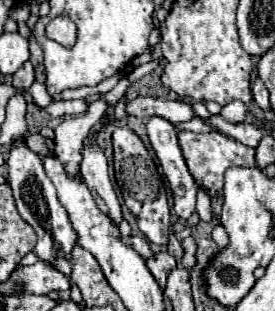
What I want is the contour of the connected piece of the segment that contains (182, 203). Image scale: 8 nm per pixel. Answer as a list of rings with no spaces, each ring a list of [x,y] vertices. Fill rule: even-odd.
[[[153,116],[147,122],[147,136],[165,172],[165,178],[169,180],[173,192],[173,210],[179,218],[187,220],[195,212],[197,186],[177,144],[177,132],[171,122],[163,120],[161,116]]]

